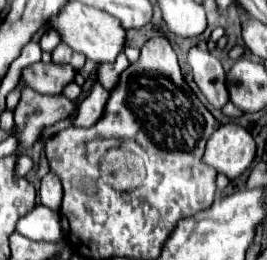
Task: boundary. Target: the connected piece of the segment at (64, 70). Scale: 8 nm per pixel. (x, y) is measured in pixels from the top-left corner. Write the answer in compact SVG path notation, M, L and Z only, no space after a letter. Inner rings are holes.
M36 62L24 68L17 87L22 89L24 86L29 86L38 94L62 94L64 86L74 80L74 74L76 70L66 64Z

